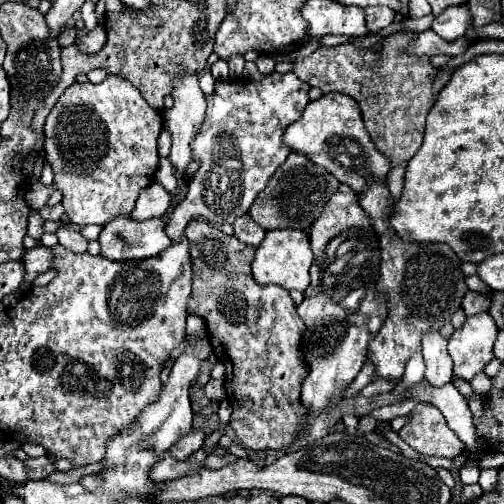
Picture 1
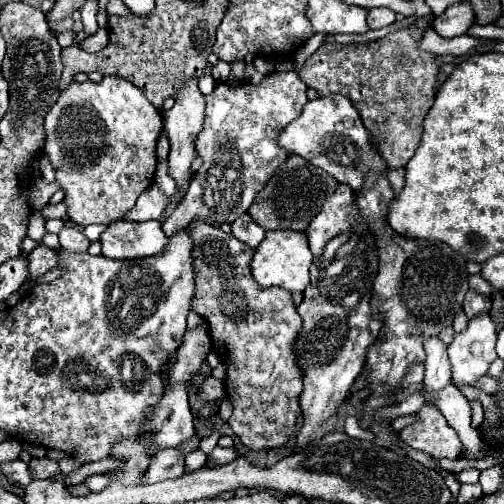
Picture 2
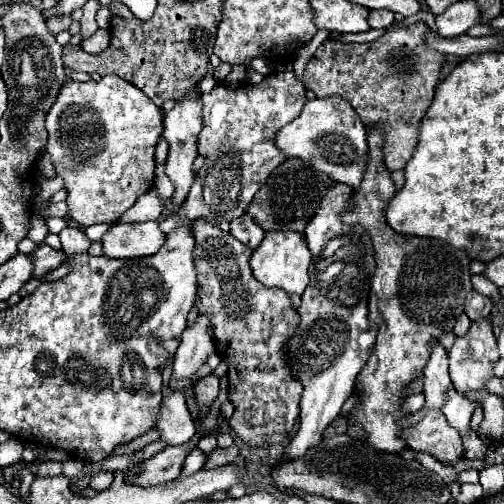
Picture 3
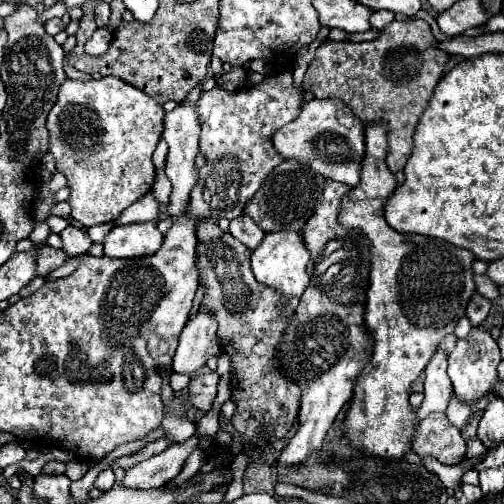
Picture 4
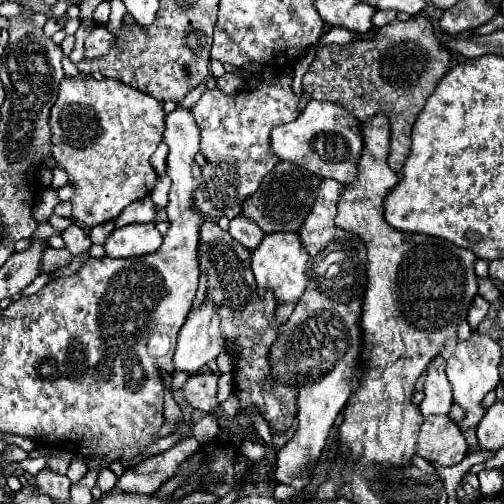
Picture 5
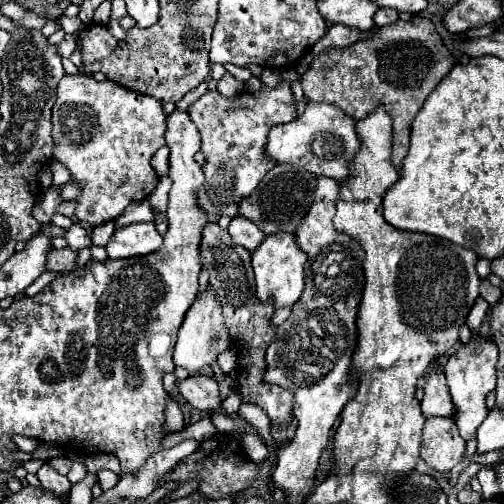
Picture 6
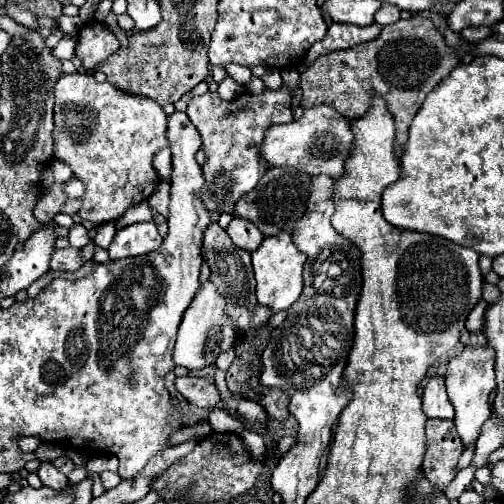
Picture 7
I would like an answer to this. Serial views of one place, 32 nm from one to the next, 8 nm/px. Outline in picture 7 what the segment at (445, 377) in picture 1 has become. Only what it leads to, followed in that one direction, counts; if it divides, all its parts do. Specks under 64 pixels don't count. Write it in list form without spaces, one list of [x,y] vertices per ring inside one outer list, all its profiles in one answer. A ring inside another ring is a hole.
[[[444,376],[428,378],[428,384],[424,386],[424,396],[422,396],[422,410],[428,418],[446,418],[446,420],[454,418],[454,408],[446,394]]]

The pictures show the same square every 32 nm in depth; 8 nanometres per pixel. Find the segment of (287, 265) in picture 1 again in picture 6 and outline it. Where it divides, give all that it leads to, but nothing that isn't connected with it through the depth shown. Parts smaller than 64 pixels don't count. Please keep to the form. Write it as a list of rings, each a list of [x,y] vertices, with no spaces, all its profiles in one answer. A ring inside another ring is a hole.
[[[272,234],[266,236],[260,248],[252,252],[252,268],[256,274],[256,296],[264,302],[266,298],[274,300],[274,306],[292,306],[302,290],[304,290],[304,264],[308,260],[308,254],[298,248],[296,236],[294,234]]]

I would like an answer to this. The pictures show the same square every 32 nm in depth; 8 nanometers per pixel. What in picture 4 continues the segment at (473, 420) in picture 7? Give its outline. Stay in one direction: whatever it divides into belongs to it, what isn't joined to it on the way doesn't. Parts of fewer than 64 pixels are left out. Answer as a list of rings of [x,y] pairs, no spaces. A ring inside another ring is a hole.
[[[472,326],[470,336],[464,340],[458,340],[454,350],[448,356],[448,376],[454,386],[454,394],[460,400],[466,400],[468,404],[474,404],[480,400],[492,386],[492,382],[498,378],[496,376],[496,366],[500,362],[500,350],[492,334],[484,326]]]

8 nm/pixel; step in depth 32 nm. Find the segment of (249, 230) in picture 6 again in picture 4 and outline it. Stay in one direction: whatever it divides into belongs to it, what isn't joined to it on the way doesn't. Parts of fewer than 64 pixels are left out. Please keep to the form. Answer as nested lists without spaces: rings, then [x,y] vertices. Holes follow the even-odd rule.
[[[246,214],[230,222],[230,234],[236,240],[240,240],[244,246],[248,246],[250,250],[254,250],[262,242],[262,238],[264,238],[262,228],[256,226],[256,222],[250,216],[246,216]]]

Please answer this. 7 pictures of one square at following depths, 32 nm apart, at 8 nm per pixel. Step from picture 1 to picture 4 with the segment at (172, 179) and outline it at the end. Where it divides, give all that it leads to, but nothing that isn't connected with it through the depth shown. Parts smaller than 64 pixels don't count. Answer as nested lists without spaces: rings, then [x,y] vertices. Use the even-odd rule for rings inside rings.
[[[162,168],[156,170],[156,182],[154,182],[152,192],[154,192],[154,196],[156,196],[156,200],[158,200],[160,204],[168,204],[168,198],[170,198],[170,194],[172,194],[172,184],[170,184],[170,180],[168,180],[168,176],[164,174]]]

